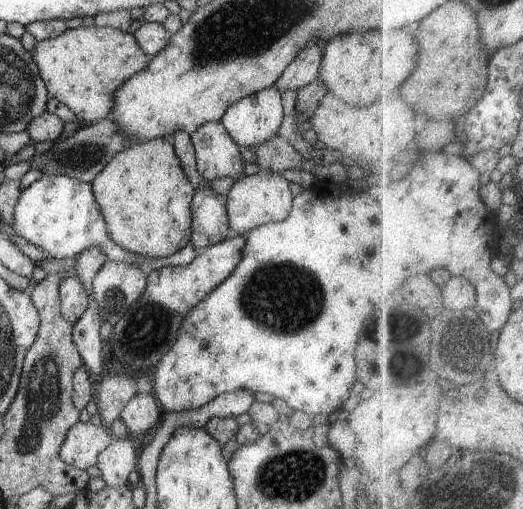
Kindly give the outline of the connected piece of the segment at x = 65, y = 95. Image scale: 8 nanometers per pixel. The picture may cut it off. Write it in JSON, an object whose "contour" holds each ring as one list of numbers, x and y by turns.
{"contour":[[143,21,143,25,134,34,95,25,80,26,77,29,65,30,59,34,59,37,37,42,32,56,49,97,58,99,66,105,81,124,94,124,105,118,113,119,115,92,132,75,147,68,152,56,159,53,170,42,170,37,167,28,158,22]]}

